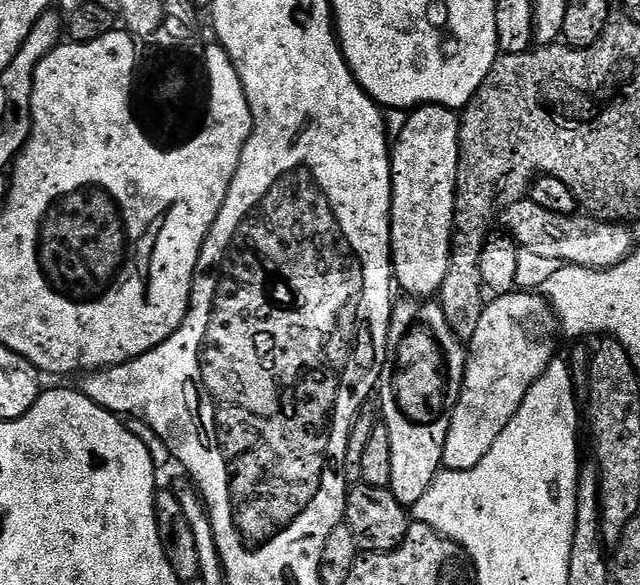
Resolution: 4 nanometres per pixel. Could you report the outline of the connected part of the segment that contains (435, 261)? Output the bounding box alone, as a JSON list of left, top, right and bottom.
[391,106,459,300]

